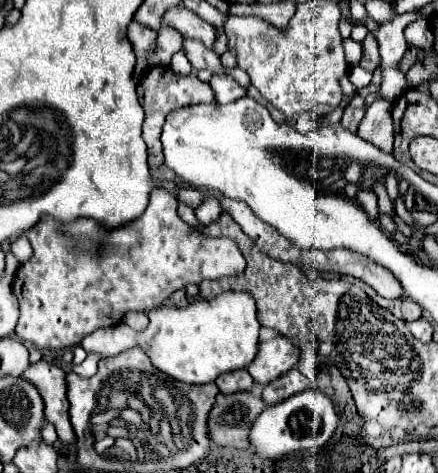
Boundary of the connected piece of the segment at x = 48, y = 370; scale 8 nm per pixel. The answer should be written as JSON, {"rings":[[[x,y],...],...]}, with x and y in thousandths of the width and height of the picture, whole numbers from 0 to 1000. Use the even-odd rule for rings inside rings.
{"rings":[[[100,761],[68,770],[68,778],[50,791],[64,799],[100,841],[100,871],[110,892],[128,901],[132,926],[151,939],[174,939],[174,918],[155,879],[155,846],[151,846],[151,803],[146,782],[128,770],[110,770]]]}

